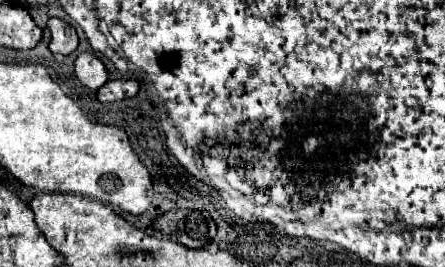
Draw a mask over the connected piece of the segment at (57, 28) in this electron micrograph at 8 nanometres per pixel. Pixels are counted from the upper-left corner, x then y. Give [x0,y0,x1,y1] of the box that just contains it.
[47,18,79,54]

